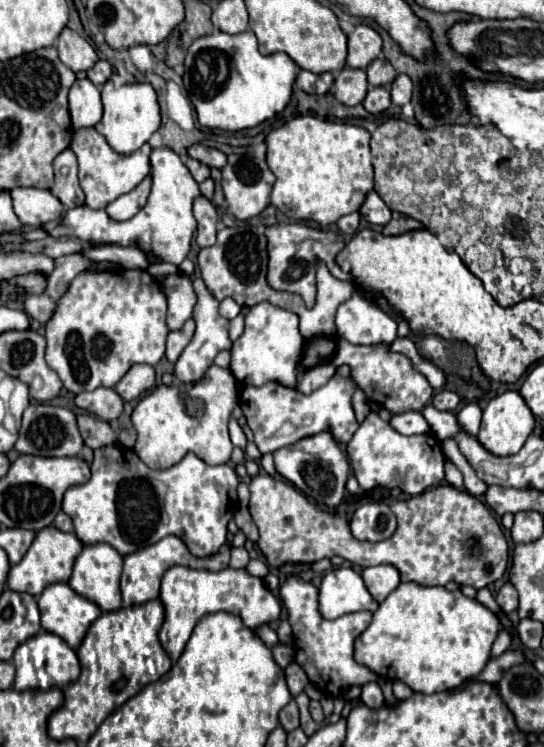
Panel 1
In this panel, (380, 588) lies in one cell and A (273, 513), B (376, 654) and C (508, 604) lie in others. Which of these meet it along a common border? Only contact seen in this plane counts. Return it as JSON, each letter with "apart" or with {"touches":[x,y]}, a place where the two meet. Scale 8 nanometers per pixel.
{"A":{"touches":[385,564]},"B":{"touches":[390,593]},"C":"apart"}

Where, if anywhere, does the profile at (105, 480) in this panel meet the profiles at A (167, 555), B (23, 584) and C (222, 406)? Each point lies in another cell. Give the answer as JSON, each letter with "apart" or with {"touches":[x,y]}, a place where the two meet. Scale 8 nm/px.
{"A":{"touches":[183,543]},"B":{"touches":[78,539]},"C":{"touches":[177,462]}}

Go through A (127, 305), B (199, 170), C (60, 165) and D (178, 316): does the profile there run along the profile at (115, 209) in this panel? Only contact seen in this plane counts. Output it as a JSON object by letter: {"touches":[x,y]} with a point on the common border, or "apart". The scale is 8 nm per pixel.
{"A":"apart","B":"apart","C":"apart","D":"apart"}

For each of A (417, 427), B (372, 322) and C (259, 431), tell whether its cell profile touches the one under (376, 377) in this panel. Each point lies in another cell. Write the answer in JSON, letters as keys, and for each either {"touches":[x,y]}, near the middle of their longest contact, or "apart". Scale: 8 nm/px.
{"A":{"touches":[407,411]},"B":{"touches":[362,344]},"C":{"touches":[353,381]}}

